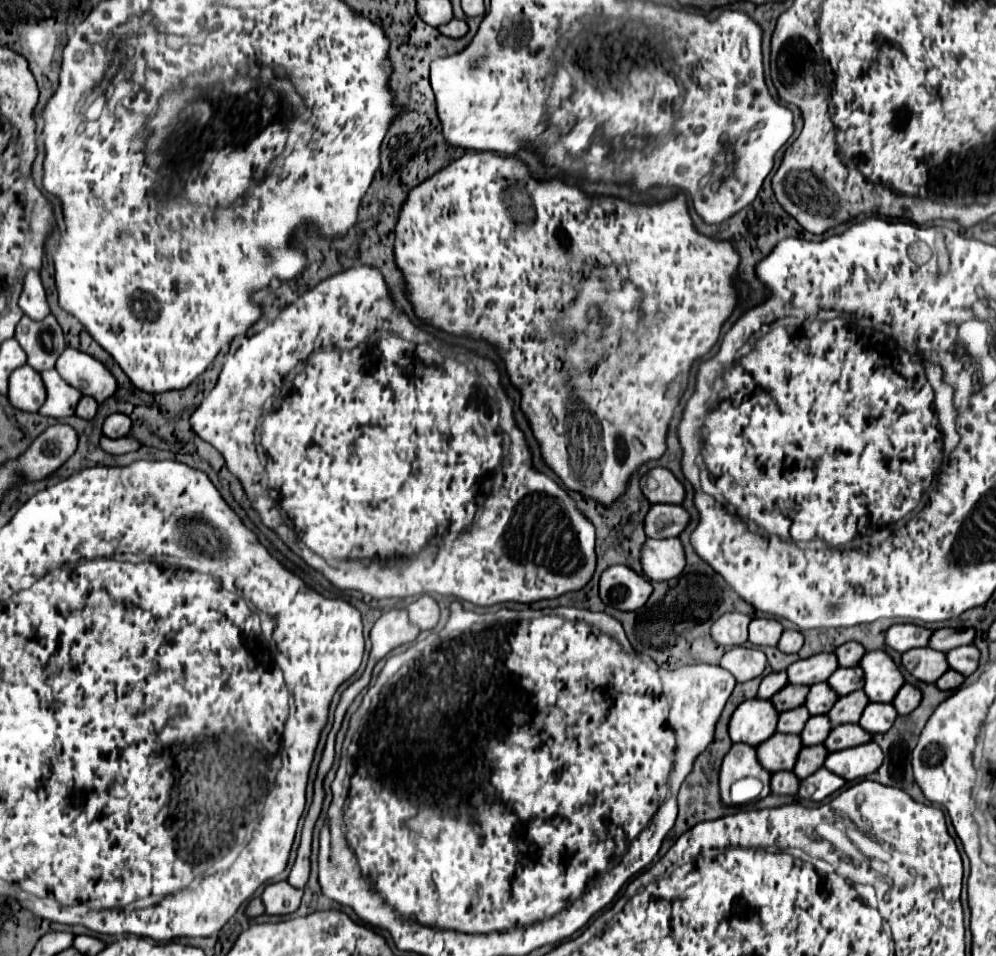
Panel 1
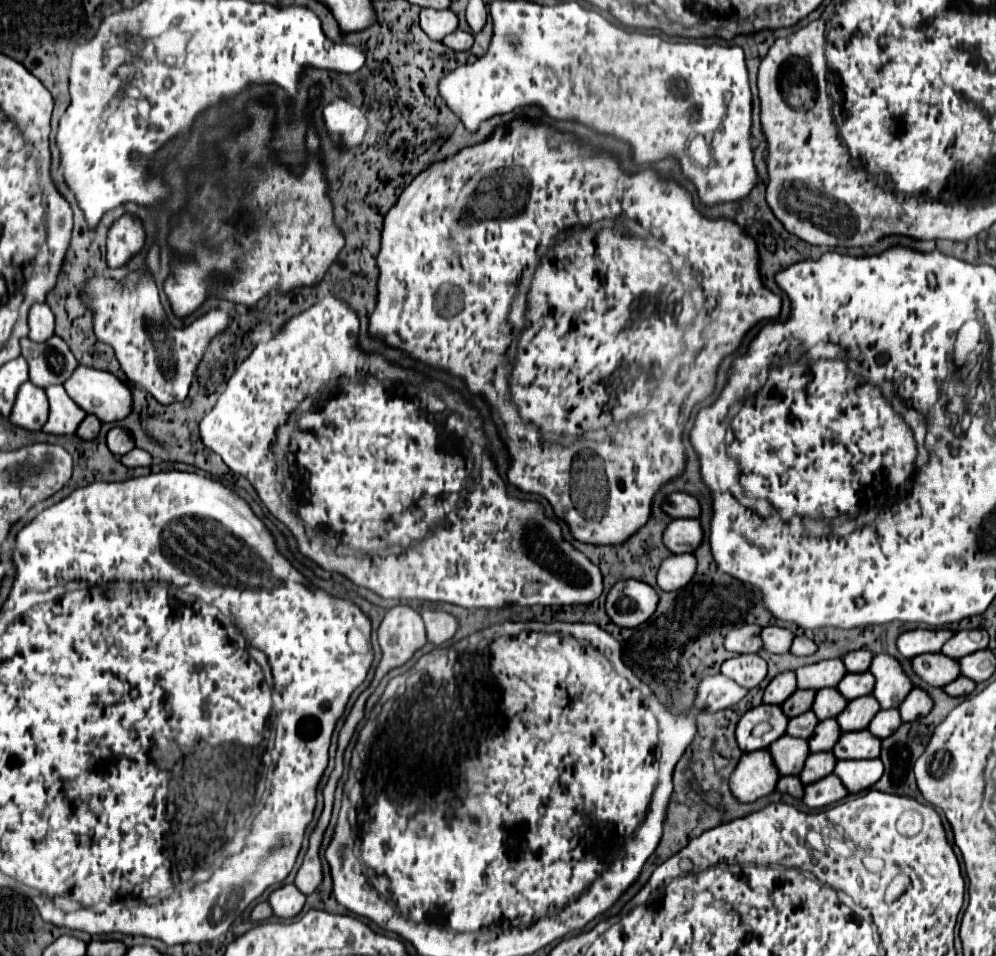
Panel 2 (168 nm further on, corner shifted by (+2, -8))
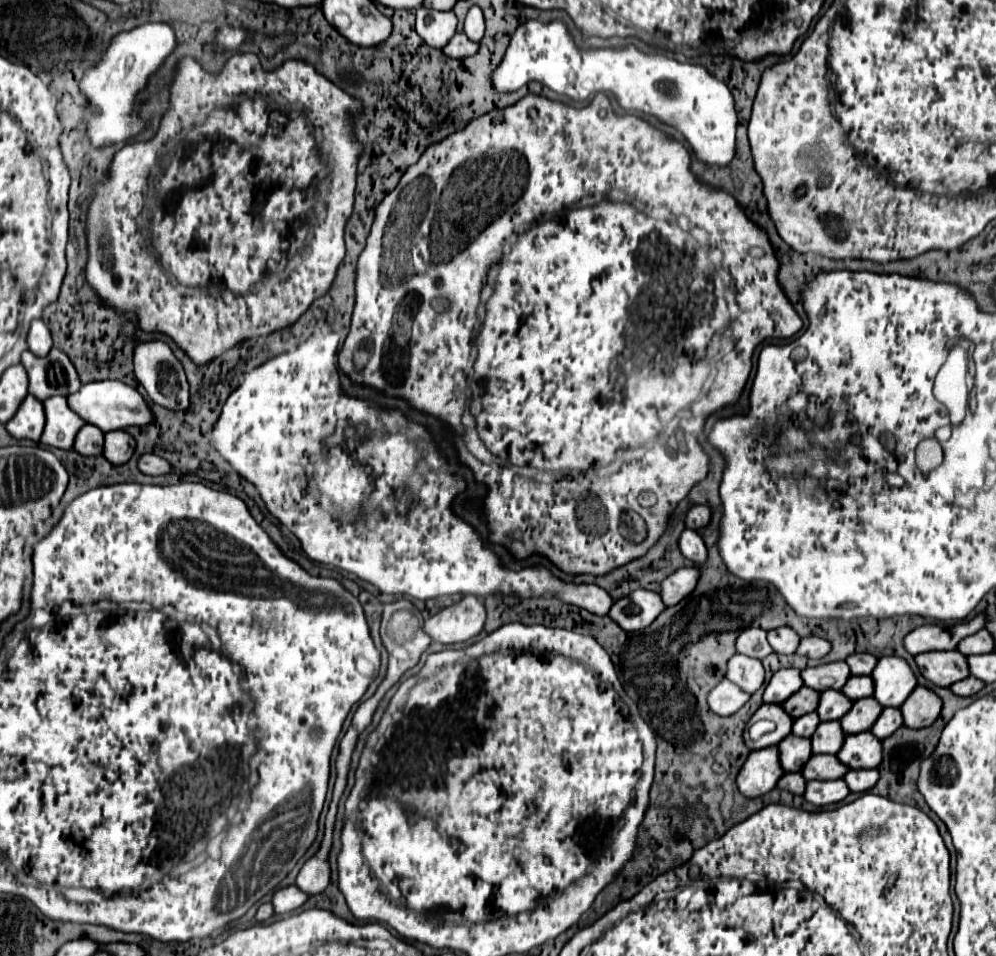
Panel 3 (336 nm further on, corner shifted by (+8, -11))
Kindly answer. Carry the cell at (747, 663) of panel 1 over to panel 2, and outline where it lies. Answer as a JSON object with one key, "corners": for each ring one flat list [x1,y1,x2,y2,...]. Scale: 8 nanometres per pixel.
{"corners":[[737,654,721,666,721,674,751,690,757,688,767,676,767,662,759,654]]}

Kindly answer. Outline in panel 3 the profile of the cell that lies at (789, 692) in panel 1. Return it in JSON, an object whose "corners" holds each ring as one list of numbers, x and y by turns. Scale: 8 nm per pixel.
{"corners":[[801,687,797,693,793,693,781,707,793,717,801,717,805,713,811,713,817,709,817,703,819,703,819,693,809,689,809,687]]}

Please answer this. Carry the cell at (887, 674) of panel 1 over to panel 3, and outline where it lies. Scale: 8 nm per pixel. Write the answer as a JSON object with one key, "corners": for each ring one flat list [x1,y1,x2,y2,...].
{"corners":[[895,655,881,657,871,677,875,681,873,697,883,707,901,707,917,685,917,679,907,661]]}

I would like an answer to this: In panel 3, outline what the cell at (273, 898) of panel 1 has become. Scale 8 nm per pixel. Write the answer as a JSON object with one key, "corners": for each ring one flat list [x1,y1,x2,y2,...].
{"corners":[[289,885,289,887,283,887,283,889,275,891,275,895,271,899,277,915,291,913,293,909,301,907,305,901,307,901,307,895,299,887,295,887,295,885]]}

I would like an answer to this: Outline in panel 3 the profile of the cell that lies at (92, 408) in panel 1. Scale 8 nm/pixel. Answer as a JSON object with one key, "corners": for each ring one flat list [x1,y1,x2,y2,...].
{"corners":[[85,423,75,437,73,449,81,455,99,455,103,451,103,431,95,425]]}

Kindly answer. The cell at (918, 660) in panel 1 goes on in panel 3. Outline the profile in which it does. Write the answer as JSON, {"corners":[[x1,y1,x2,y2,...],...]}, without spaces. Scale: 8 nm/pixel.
{"corners":[[929,651,915,657,921,675,937,687,949,687,969,675,965,655,959,651]]}

